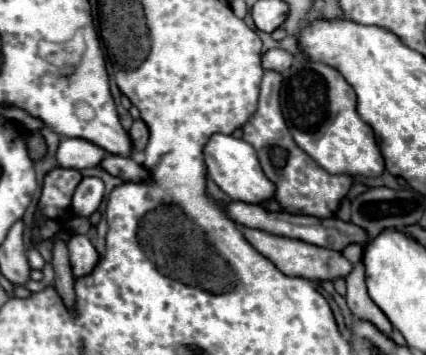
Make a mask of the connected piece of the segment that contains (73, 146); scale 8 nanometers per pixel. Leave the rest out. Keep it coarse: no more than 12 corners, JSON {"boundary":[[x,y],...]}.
{"boundary":[[63,138],[57,162],[63,168],[93,168],[107,156],[83,138]]}

